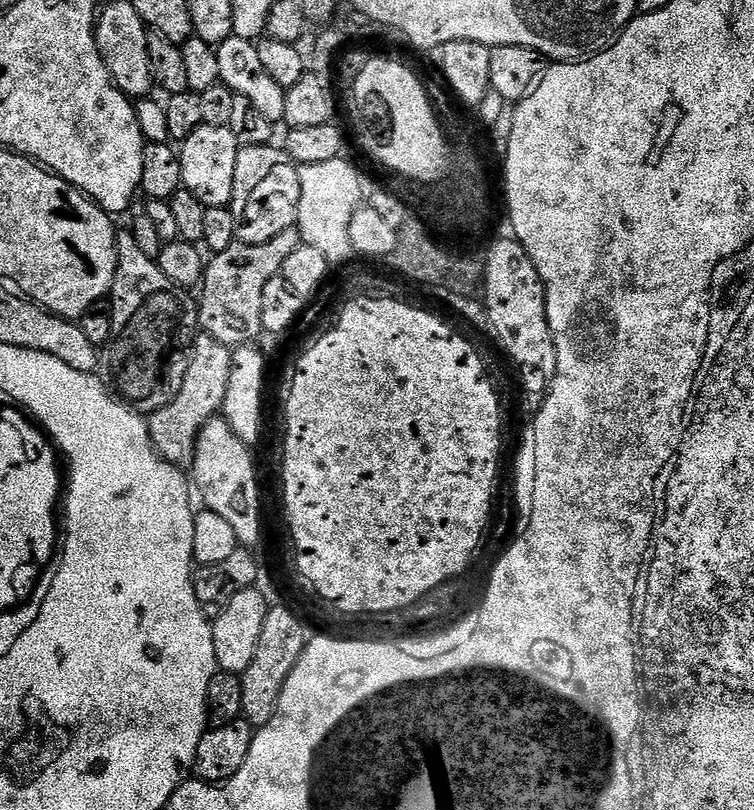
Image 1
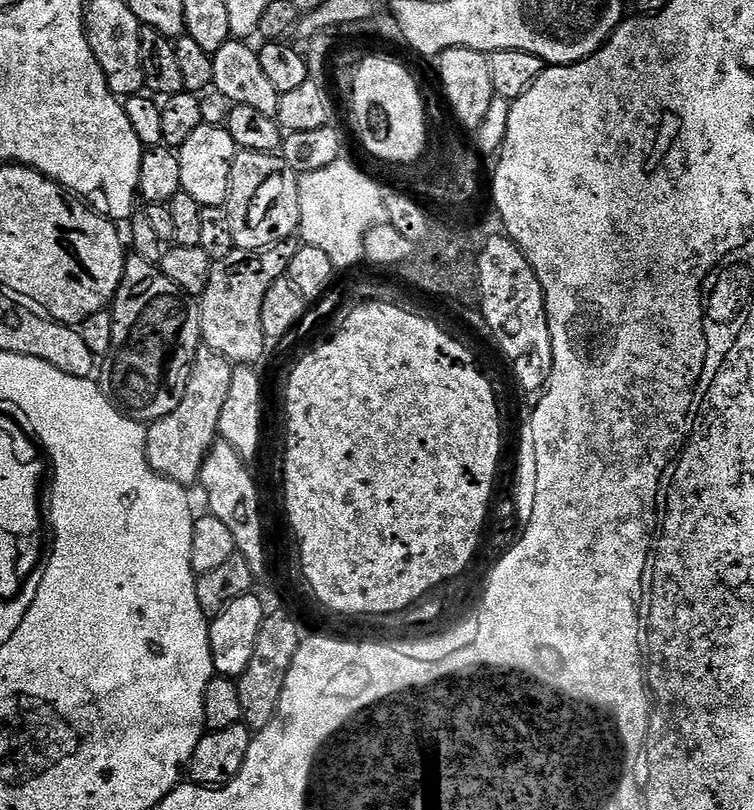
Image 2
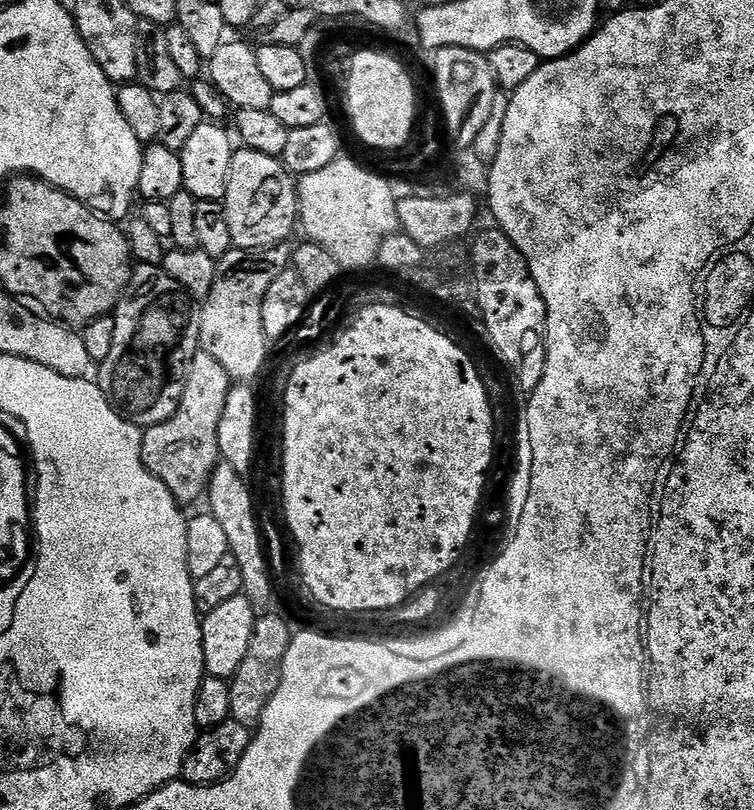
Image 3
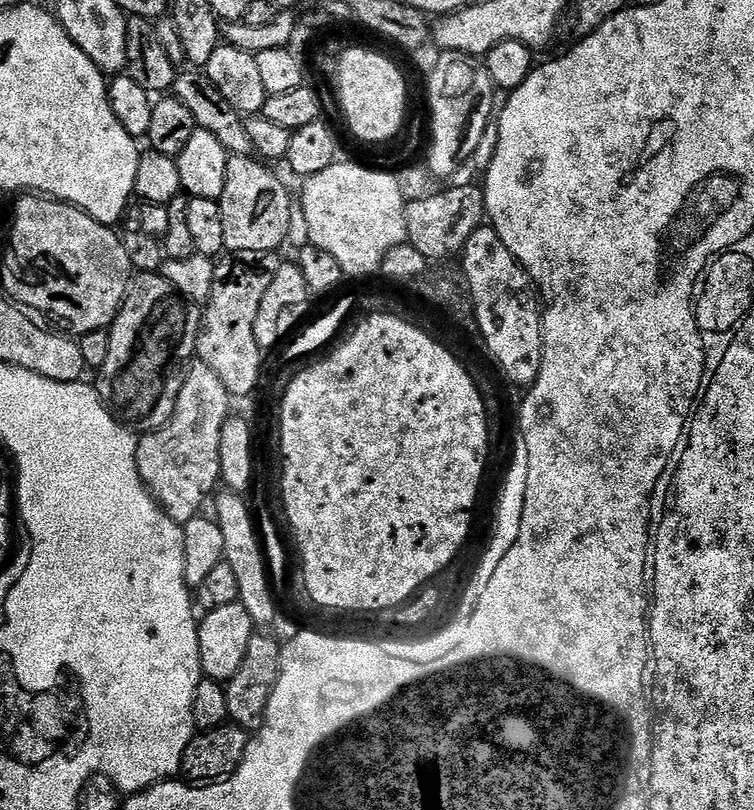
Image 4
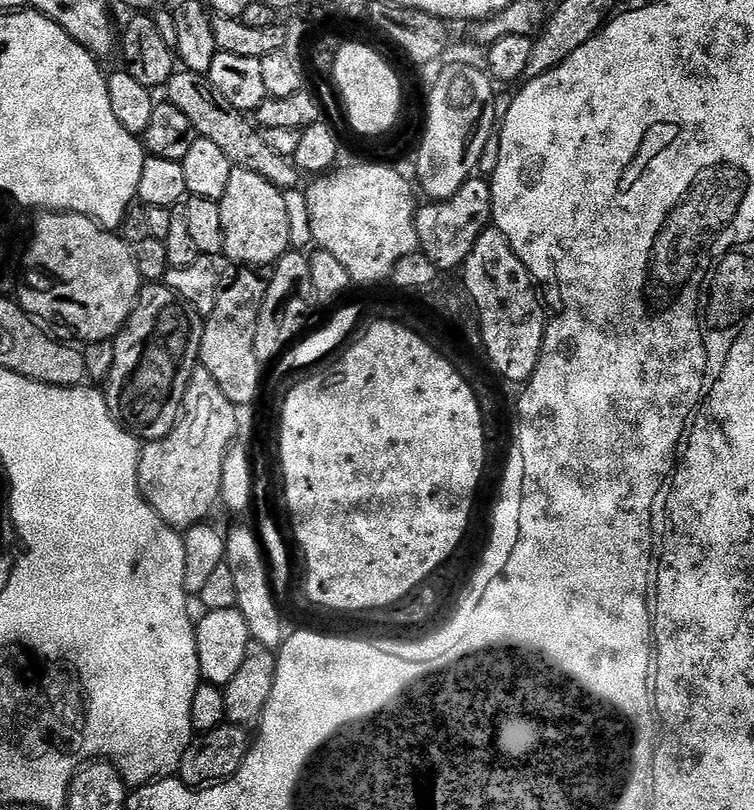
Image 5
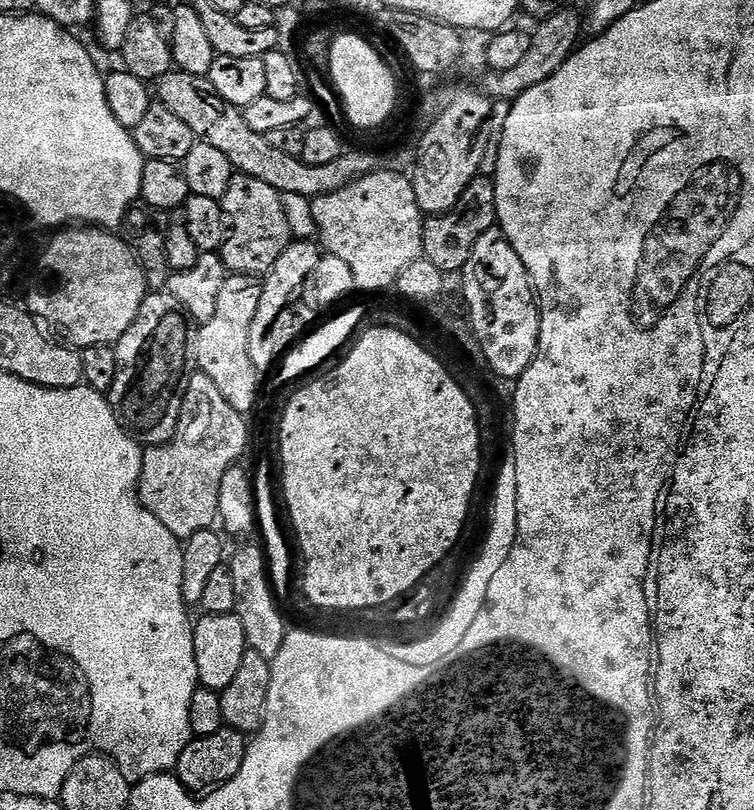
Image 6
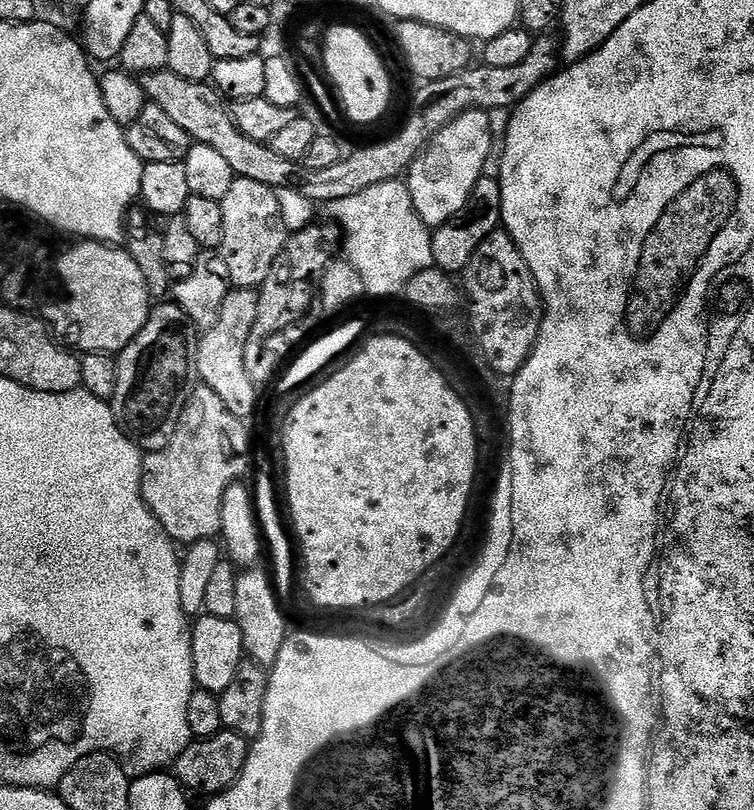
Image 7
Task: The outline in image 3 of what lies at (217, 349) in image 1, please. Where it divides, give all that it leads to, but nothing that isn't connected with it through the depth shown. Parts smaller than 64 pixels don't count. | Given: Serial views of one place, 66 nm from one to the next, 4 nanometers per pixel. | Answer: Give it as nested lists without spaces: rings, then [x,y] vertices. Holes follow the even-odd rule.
[[[197,352],[188,368],[178,410],[166,422],[143,429],[142,462],[181,505],[189,506],[207,493],[212,471],[221,463],[218,422],[222,422],[222,410],[226,410],[226,398],[233,383],[210,354]]]

